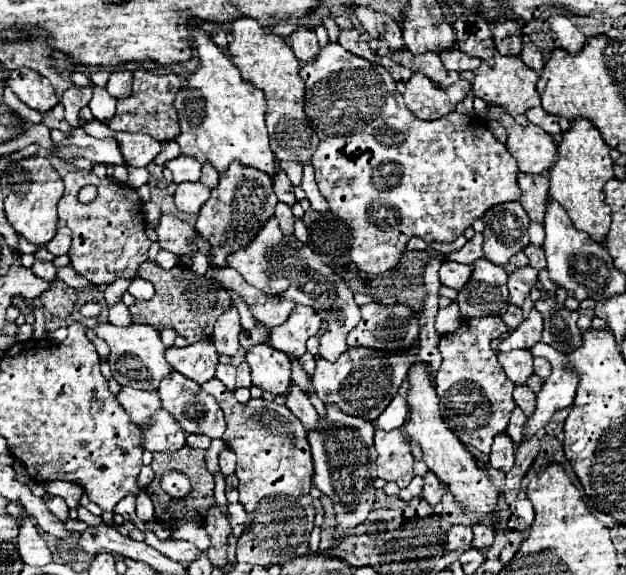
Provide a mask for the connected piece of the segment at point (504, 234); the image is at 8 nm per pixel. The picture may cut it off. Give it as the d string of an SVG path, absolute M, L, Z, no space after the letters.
M517 201L499 203L485 215L483 253L495 265L505 265L509 257L529 245L529 215Z

